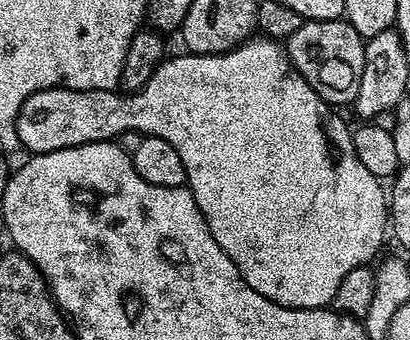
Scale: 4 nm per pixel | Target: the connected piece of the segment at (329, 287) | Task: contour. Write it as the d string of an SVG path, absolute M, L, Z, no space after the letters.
M254 36L254 37L252 37L252 38L250 38L250 39L249 39L249 41L248 41L248 42L242 42L242 43L241 43L241 45L239 45L239 46L237 46L237 47L236 47L236 48L235 48L235 49L234 49L234 50L228 50L228 51L227 51L227 52L223 52L223 53L222 53L222 54L195 54L195 53L192 53L192 52L181 52L181 55L179 55L179 56L178 56L178 58L173 58L173 56L169 56L169 57L166 57L166 59L165 59L165 61L164 61L164 62L162 62L162 64L161 64L161 66L160 66L160 67L159 67L159 68L158 68L158 69L157 69L157 71L156 71L156 72L155 72L155 76L151 76L151 80L147 80L147 84L146 84L146 85L145 85L145 86L144 86L144 88L142 88L142 89L141 89L141 90L135 90L135 91L132 91L132 92L129 92L129 93L126 93L126 94L125 94L125 95L124 95L124 96L125 96L125 97L126 97L126 98L120 98L120 96L119 96L119 95L120 95L120 93L118 93L118 91L117 91L117 90L67 90L67 89L65 89L65 88L63 88L63 87L55 87L55 88L51 88L51 89L50 89L50 90L40 90L40 91L39 91L39 92L35 92L35 93L34 93L34 94L32 94L32 95L31 95L31 96L27 96L27 100L26 100L26 101L25 101L25 102L24 102L24 103L23 103L23 105L21 105L21 107L20 107L20 108L19 108L19 116L18 116L18 117L17 117L17 135L18 135L18 136L19 136L19 140L20 140L20 141L21 141L21 146L22 146L22 147L24 147L24 149L26 149L26 148L27 148L27 149L29 149L29 151L28 151L28 153L29 153L29 154L30 154L30 155L34 155L34 154L46 154L46 153L47 153L47 152L55 152L55 151L56 151L56 150L62 150L62 149L63 149L63 148L67 148L67 147L68 147L68 146L82 146L82 145L83 145L83 144L91 144L91 143L92 143L92 142L107 142L107 141L110 141L110 140L117 140L117 139L120 139L120 137L119 137L119 136L120 136L120 134L125 134L125 133L127 133L127 132L128 132L128 130L134 130L134 132L135 132L135 133L137 133L137 136L148 136L148 137L151 137L151 138L158 138L158 139L159 139L159 140L167 140L167 144L171 144L171 148L175 148L175 152L179 152L179 160L183 160L183 168L184 168L184 169L185 169L185 181L186 181L186 183L187 183L187 185L188 185L188 188L189 188L189 190L190 190L190 192L191 192L191 193L192 193L192 194L193 194L193 195L194 195L194 196L195 196L195 204L199 204L199 212L203 212L203 216L204 216L204 217L205 217L205 219L206 219L206 220L207 220L207 228L211 228L211 236L215 236L215 244L219 244L219 248L223 248L223 252L227 252L227 256L231 256L231 260L232 260L232 261L233 261L233 263L234 263L234 264L235 264L235 268L239 268L239 272L240 272L240 273L241 273L241 278L242 278L242 279L243 279L243 280L247 280L247 284L251 284L251 288L255 288L255 292L259 292L259 296L263 296L263 297L264 297L264 298L266 298L266 299L267 299L267 300L271 300L271 301L272 301L272 302L274 302L274 303L275 303L275 304L279 304L279 305L280 305L280 306L286 306L286 307L287 307L287 308L295 308L295 309L296 309L296 310L319 310L319 309L322 309L322 308L325 308L325 307L328 307L328 306L329 306L329 305L330 305L330 303L332 303L332 300L333 300L333 297L334 297L334 296L335 296L335 288L339 288L339 283L340 283L340 282L341 282L341 281L342 281L342 280L343 280L343 276L347 276L347 272L351 272L351 271L353 271L353 269L355 269L355 268L359 268L359 267L360 267L360 266L369 266L369 265L370 265L370 263L372 263L372 262L373 262L373 261L371 261L371 260L372 260L372 258L373 258L373 257L375 257L375 256L376 256L376 254L377 254L377 253L379 253L379 252L380 252L380 250L381 250L381 245L383 245L383 244L384 244L384 242L385 242L385 234L386 234L386 238L387 238L387 231L388 231L388 230L389 230L389 229L390 229L390 226L391 226L391 215L390 215L390 213L389 213L389 204L388 204L388 201L387 201L387 190L386 190L386 187L385 187L385 190L384 190L384 188L383 188L383 187L381 187L381 186L384 186L384 185L383 185L383 182L382 182L382 179L379 179L379 178L376 178L376 177L375 177L375 176L371 176L371 172L367 172L367 168L363 168L363 163L361 163L361 161L359 161L359 156L355 156L355 144L354 144L354 143L353 143L353 135L352 135L352 133L351 133L351 130L350 130L350 127L348 127L348 128L347 128L347 127L345 127L345 122L344 122L344 120L343 120L343 119L341 119L341 118L340 118L340 116L339 116L339 115L337 115L337 114L340 114L340 113L338 113L338 111L337 111L337 110L336 110L336 109L334 109L334 107L333 107L333 106L332 106L332 105L330 105L330 103L328 103L328 102L325 102L325 101L324 101L324 100L323 100L323 99L322 99L322 98L321 98L321 97L320 97L320 96L319 96L319 92L315 92L315 88L311 88L311 84L307 84L307 80L303 80L303 76L302 76L302 75L301 75L301 73L299 73L299 71L298 71L298 70L297 70L297 69L295 69L295 68L294 68L294 66L293 66L293 65L292 65L292 64L291 64L291 60L290 60L290 59L289 59L289 56L288 56L288 54L286 54L286 53L285 53L285 48L284 48L284 45L282 45L282 43L281 43L281 42L280 42L280 41L277 41L277 40L274 40L274 39L272 39L272 38L267 38L267 37L264 37L264 36Z

